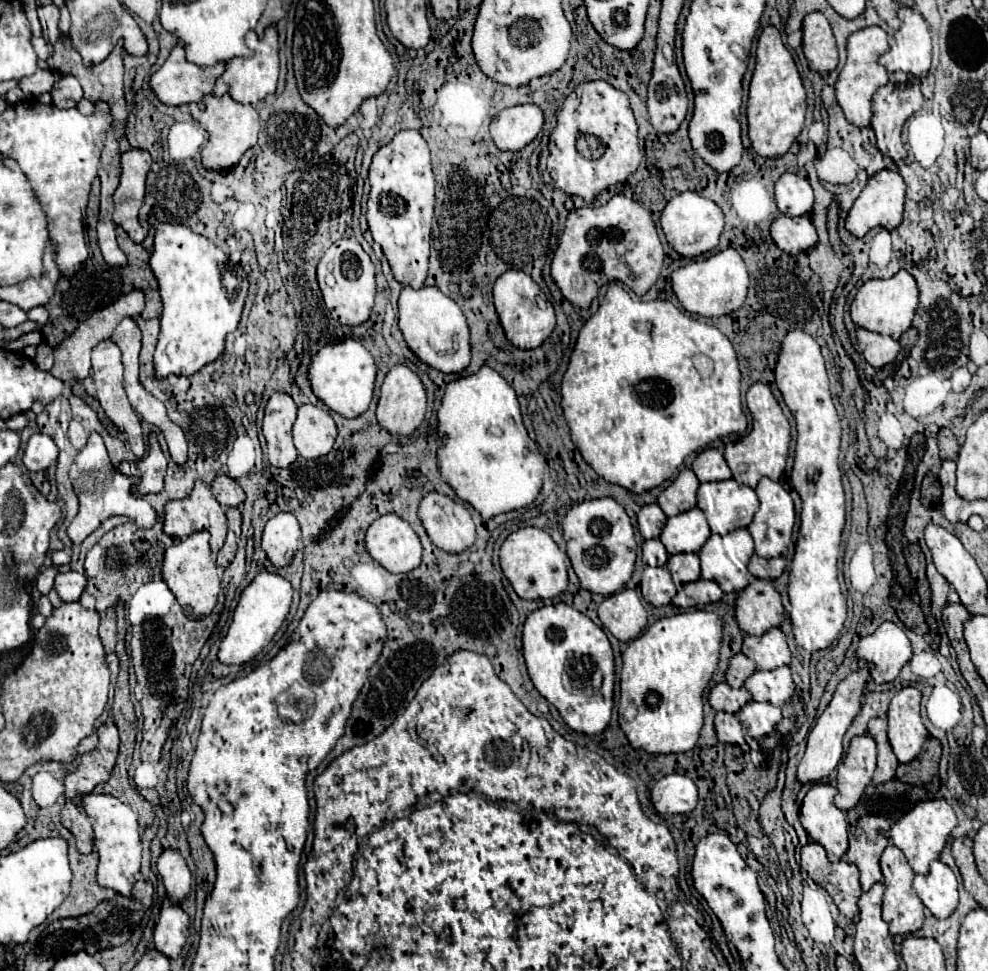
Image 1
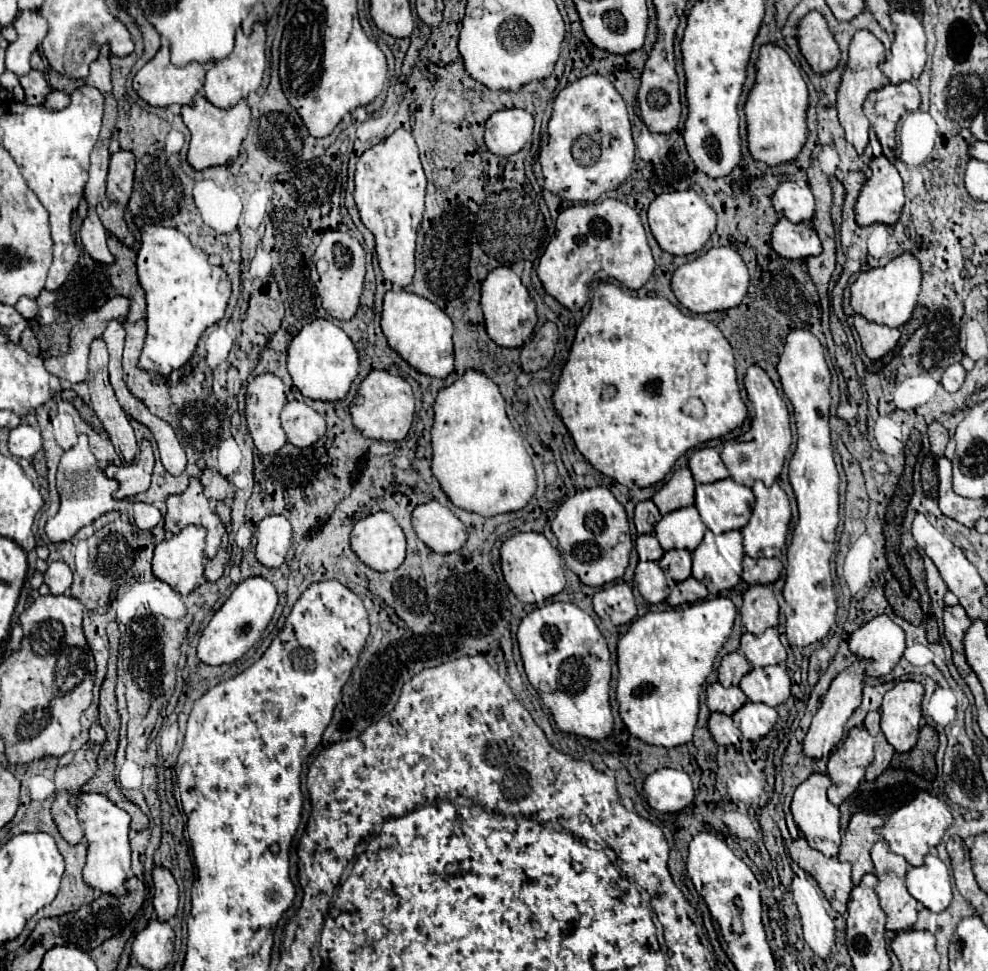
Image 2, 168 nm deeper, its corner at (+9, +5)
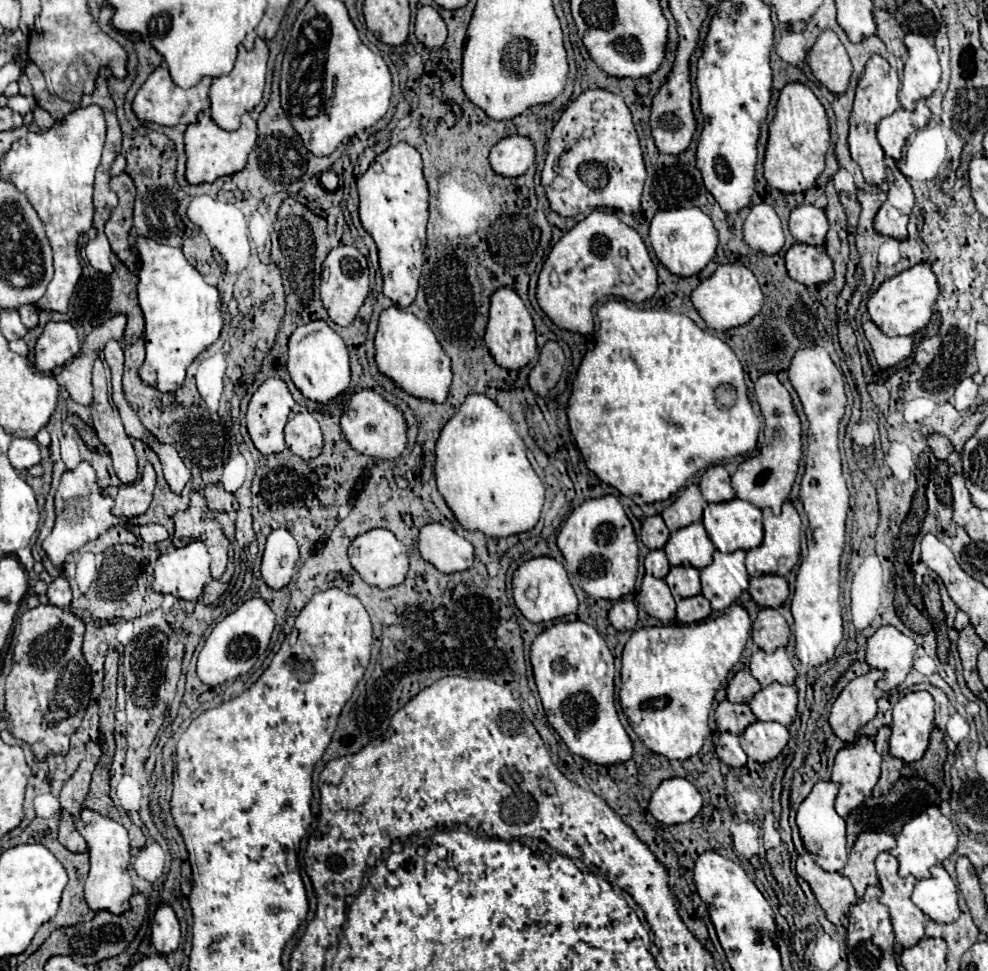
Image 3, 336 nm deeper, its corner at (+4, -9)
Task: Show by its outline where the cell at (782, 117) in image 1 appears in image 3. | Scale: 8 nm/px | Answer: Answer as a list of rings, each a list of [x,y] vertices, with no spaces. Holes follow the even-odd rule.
[[[800,82],[784,84],[776,102],[776,114],[768,126],[768,144],[764,156],[766,182],[784,194],[808,190],[824,170],[824,154],[828,146],[830,130],[826,112],[814,92]]]

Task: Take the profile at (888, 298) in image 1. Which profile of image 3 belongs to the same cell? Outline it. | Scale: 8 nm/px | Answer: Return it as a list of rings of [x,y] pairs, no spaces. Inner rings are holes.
[[[916,264],[908,270],[904,270],[898,276],[892,276],[880,284],[880,288],[870,296],[866,302],[870,320],[886,334],[886,336],[910,336],[918,330],[922,330],[932,316],[934,302],[938,296],[938,284],[936,276],[932,274],[928,264]]]

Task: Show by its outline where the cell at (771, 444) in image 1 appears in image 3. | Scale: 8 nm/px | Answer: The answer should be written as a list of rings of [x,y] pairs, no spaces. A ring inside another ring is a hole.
[[[764,374],[756,380],[756,400],[760,404],[760,412],[764,416],[764,444],[760,452],[752,458],[746,458],[738,464],[736,472],[732,474],[732,488],[736,496],[748,500],[758,508],[772,508],[774,514],[780,514],[782,502],[788,498],[790,488],[796,480],[798,462],[802,456],[802,442],[800,442],[800,418],[792,406],[792,398],[788,390],[778,382],[776,374]]]

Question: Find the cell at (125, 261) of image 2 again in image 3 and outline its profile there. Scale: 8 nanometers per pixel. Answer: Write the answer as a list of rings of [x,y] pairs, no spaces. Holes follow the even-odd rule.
[[[116,254],[112,256],[112,266],[114,266],[114,272],[110,276],[112,294],[110,294],[108,308],[112,314],[124,314],[128,318],[124,344],[134,344],[144,334],[144,316],[136,296],[138,276],[130,272]]]

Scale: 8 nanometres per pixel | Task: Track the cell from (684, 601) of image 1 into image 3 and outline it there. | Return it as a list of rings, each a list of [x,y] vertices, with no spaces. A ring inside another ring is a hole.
[[[698,594],[698,596],[690,596],[690,598],[682,598],[678,600],[676,606],[676,620],[690,624],[690,622],[700,622],[704,618],[708,618],[708,614],[712,612],[710,602]]]

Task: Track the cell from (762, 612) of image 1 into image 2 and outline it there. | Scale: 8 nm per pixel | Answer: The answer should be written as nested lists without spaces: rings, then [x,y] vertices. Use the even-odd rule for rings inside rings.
[[[749,586],[743,594],[741,622],[751,634],[763,634],[767,628],[779,624],[779,604],[771,586]]]

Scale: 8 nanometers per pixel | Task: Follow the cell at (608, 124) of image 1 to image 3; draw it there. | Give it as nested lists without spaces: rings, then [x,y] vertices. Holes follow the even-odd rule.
[[[596,88],[586,90],[572,104],[566,106],[548,138],[548,156],[542,170],[542,186],[554,212],[558,212],[560,216],[578,216],[596,208],[616,208],[626,214],[632,214],[640,208],[644,180],[646,168],[642,160],[642,148],[632,124],[630,110],[624,104],[622,96]]]

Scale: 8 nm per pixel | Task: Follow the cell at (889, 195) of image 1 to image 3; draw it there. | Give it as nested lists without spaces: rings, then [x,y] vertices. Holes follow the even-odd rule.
[[[898,168],[888,170],[888,188],[890,190],[886,194],[886,202],[876,212],[876,232],[904,240],[908,236],[906,224],[914,206],[914,194]]]

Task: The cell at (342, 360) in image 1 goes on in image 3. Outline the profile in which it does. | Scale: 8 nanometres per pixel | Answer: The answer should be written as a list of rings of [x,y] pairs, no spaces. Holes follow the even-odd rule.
[[[322,320],[298,326],[288,340],[288,374],[306,398],[320,404],[332,402],[348,390],[352,382],[350,358],[344,340]]]

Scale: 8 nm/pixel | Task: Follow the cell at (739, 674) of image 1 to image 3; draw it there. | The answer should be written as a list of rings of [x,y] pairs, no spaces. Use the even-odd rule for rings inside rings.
[[[738,670],[726,686],[728,700],[730,702],[742,702],[742,704],[748,704],[758,690],[760,690],[760,684],[748,670]]]

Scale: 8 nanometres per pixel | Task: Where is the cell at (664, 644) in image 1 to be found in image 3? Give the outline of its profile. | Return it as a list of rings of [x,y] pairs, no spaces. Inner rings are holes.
[[[732,604],[728,612],[712,620],[680,626],[646,626],[632,632],[622,652],[620,706],[636,736],[652,752],[670,760],[686,760],[700,752],[704,738],[708,736],[708,714],[714,702],[714,694],[728,676],[730,668],[740,660],[748,636],[750,618],[748,612],[738,604]]]

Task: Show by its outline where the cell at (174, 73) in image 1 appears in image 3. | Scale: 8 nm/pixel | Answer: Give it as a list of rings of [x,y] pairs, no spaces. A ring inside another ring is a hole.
[[[158,66],[148,80],[144,82],[144,86],[138,90],[134,102],[132,102],[132,110],[140,120],[146,122],[154,122],[158,126],[178,126],[180,122],[184,124],[192,124],[196,122],[198,112],[208,110],[210,108],[210,98],[208,98],[208,88],[212,84],[212,78],[204,78],[200,80],[196,86],[184,90],[180,86],[174,84],[174,80],[170,78],[170,72],[166,66]]]

